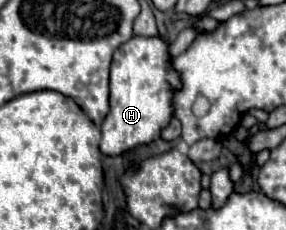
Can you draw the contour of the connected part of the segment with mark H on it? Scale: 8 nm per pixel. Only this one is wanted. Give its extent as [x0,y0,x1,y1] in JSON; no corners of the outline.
[101,37,179,155]

